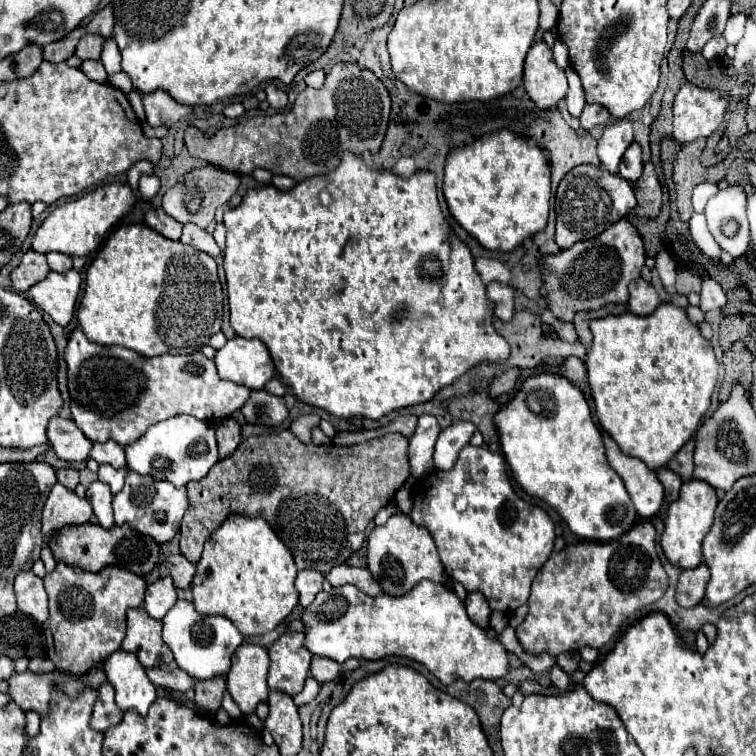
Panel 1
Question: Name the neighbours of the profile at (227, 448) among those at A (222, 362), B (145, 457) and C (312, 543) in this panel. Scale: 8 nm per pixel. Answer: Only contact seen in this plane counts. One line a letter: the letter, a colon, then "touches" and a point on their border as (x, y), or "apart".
A: apart
B: touches (216, 442)
C: touches (232, 452)

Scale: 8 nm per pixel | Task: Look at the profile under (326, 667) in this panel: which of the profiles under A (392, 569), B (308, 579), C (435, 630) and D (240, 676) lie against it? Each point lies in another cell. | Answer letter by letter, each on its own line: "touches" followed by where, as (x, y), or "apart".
A: apart
B: apart
C: touches (327, 657)
D: apart

